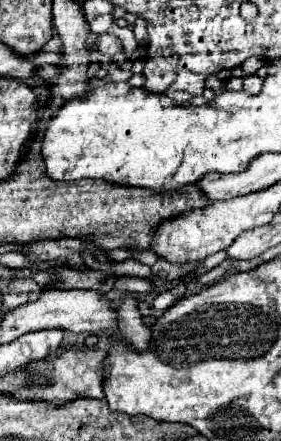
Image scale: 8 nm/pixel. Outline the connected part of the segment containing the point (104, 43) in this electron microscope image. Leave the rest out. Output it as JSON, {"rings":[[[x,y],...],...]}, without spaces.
{"rings":[[[110,34],[100,36],[98,42],[96,42],[96,48],[98,48],[102,54],[106,54],[106,56],[114,56],[114,54],[120,54],[120,52],[122,52],[120,40],[118,40],[116,36],[110,36]]]}

